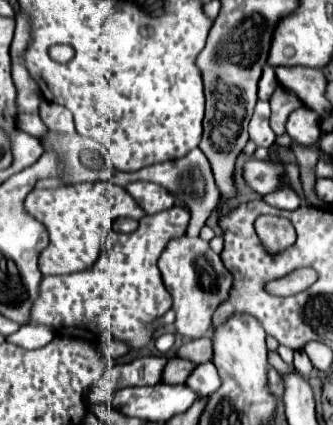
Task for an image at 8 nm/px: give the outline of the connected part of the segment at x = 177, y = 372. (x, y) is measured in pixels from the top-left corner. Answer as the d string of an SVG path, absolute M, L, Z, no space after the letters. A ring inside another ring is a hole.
M171 357L165 365L165 371L163 371L163 377L161 381L163 383L169 383L169 385L181 385L187 381L189 373L195 369L195 365L187 359L179 359L179 357Z

